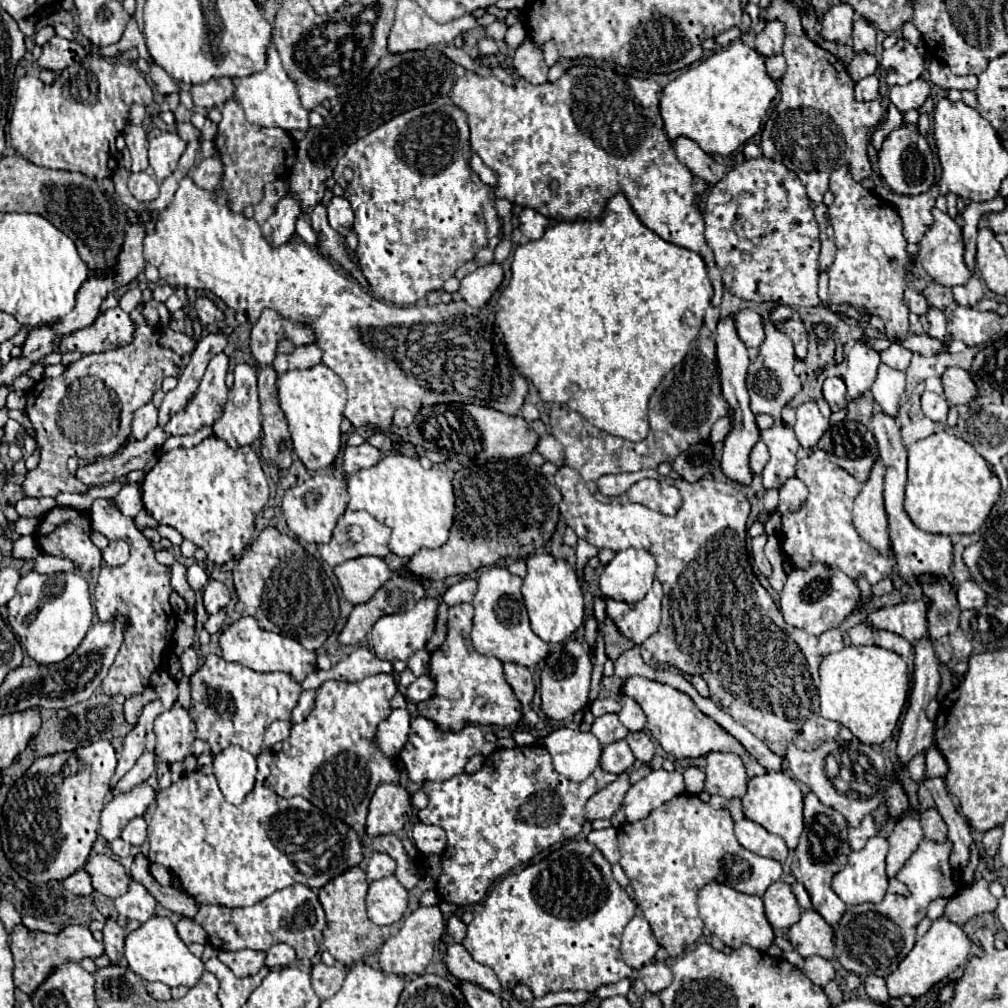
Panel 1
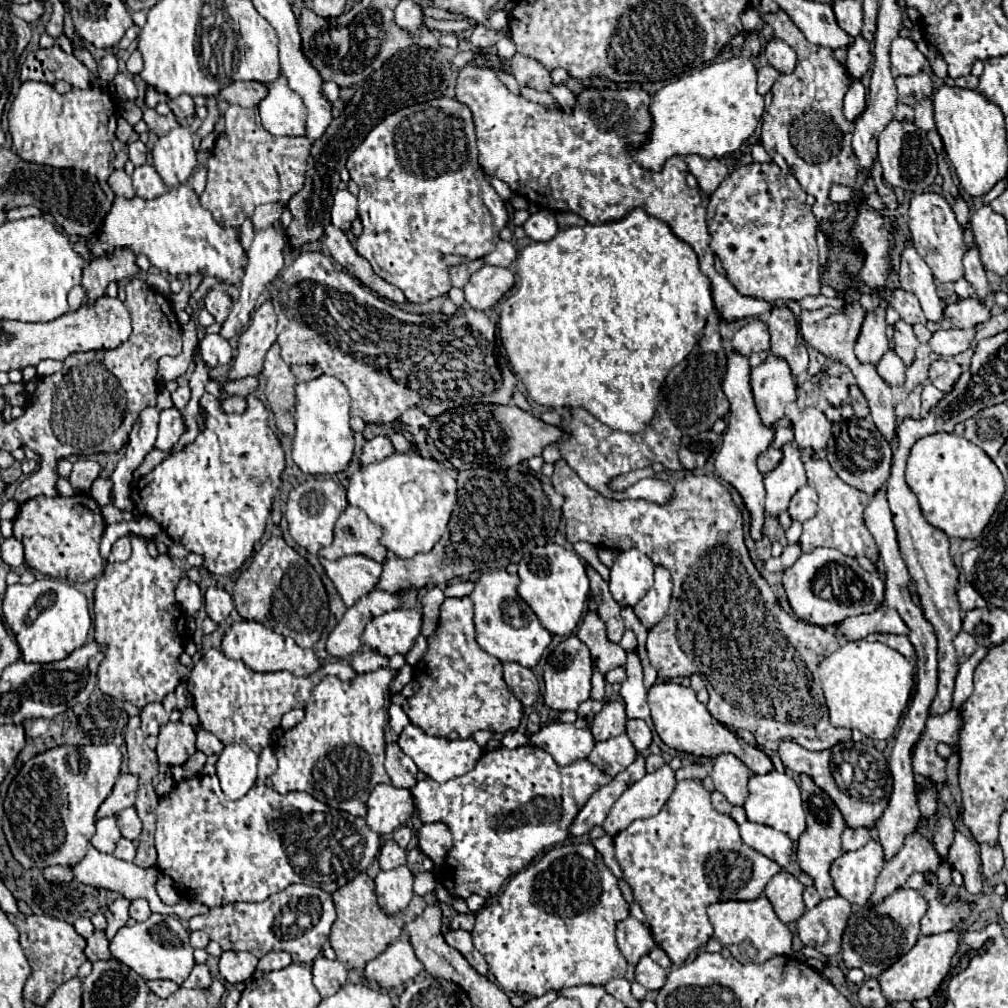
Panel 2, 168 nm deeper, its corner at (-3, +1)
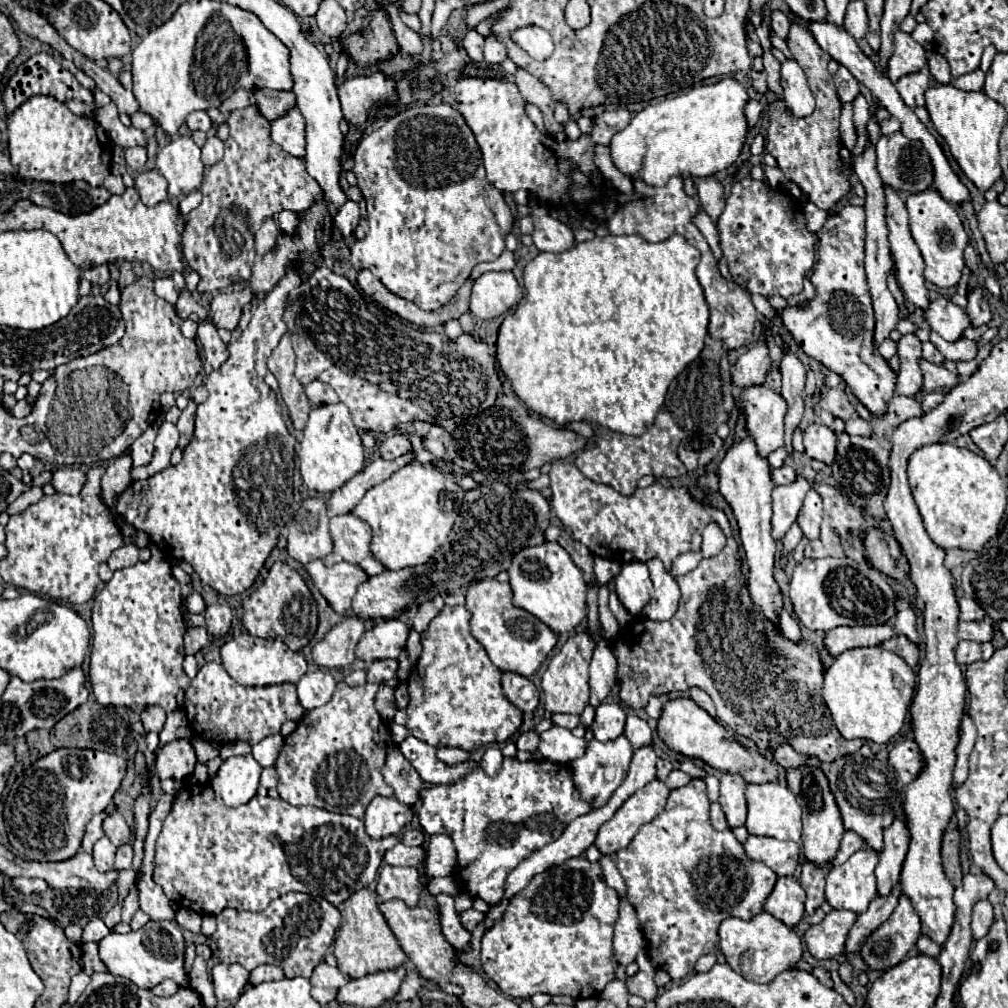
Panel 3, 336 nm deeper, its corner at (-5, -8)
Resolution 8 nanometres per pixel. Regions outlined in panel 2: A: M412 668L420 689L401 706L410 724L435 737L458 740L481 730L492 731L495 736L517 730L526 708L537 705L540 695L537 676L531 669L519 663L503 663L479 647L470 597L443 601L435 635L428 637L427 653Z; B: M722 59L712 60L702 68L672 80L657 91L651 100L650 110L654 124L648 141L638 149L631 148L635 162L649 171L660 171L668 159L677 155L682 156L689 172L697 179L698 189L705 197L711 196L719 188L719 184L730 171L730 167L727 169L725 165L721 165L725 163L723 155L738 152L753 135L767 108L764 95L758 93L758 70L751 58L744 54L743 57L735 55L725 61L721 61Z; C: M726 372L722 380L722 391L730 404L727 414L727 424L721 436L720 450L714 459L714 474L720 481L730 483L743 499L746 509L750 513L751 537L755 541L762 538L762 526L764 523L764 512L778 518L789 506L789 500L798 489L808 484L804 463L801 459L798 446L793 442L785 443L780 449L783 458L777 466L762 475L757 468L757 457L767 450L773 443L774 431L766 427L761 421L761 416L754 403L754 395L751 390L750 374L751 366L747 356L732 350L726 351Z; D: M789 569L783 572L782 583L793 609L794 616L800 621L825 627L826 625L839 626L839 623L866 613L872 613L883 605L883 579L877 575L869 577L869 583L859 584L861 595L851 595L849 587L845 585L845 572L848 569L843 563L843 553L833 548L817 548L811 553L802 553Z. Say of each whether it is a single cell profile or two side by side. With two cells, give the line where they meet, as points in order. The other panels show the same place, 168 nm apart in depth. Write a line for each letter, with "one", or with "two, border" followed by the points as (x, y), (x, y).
A: two, border (504, 663), (502, 665), (503, 680), (512, 694), (525, 708)
B: two, border (682, 156), (684, 154), (696, 153), (707, 158), (715, 157), (722, 161)
C: two, border (764, 475), (763, 488), (765, 500), (763, 506), (766, 511)
D: one

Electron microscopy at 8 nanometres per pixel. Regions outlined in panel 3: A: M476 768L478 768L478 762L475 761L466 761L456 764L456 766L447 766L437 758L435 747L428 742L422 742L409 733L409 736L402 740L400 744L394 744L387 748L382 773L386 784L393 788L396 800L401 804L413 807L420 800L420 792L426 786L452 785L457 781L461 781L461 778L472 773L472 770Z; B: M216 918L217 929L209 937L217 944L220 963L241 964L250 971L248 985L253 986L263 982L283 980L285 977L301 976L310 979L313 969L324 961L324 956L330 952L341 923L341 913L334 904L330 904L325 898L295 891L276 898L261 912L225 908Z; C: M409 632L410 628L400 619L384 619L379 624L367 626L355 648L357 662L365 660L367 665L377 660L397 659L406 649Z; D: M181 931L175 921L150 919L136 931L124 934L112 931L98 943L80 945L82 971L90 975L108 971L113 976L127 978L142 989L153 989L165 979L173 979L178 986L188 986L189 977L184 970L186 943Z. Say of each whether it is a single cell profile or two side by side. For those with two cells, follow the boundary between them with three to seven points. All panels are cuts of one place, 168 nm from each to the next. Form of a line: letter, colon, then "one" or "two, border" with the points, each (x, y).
A: two, border (394, 744), (404, 759), (427, 785)
B: two, border (250, 971), (261, 964), (274, 964), (278, 965), (286, 976)
C: one
D: two, border (98, 943), (98, 955), (107, 970)

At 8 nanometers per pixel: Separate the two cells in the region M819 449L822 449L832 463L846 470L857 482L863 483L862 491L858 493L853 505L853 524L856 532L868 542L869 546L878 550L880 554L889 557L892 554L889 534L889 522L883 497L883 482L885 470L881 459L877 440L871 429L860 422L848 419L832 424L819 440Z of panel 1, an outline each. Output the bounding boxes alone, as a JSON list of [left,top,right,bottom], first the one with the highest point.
[[818,419,879,483],[853,459,892,557]]

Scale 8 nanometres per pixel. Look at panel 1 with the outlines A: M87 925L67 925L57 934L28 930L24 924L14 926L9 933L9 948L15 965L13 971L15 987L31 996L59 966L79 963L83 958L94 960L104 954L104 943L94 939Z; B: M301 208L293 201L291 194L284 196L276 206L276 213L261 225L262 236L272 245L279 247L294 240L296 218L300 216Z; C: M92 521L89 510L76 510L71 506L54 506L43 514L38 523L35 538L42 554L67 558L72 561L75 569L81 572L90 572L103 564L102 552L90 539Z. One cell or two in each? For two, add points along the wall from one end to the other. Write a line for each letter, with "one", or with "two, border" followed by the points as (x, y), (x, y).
A: one
B: one
C: one

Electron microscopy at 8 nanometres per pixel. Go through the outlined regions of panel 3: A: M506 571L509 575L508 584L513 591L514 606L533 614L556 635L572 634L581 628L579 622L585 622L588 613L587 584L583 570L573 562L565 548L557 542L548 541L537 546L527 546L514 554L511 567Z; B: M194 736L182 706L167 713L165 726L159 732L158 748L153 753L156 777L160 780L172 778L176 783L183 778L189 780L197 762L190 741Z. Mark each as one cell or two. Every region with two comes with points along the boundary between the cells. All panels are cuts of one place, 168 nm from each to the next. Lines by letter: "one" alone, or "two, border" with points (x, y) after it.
A: one
B: two, border (189, 740), (180, 738), (169, 741), (155, 756)

